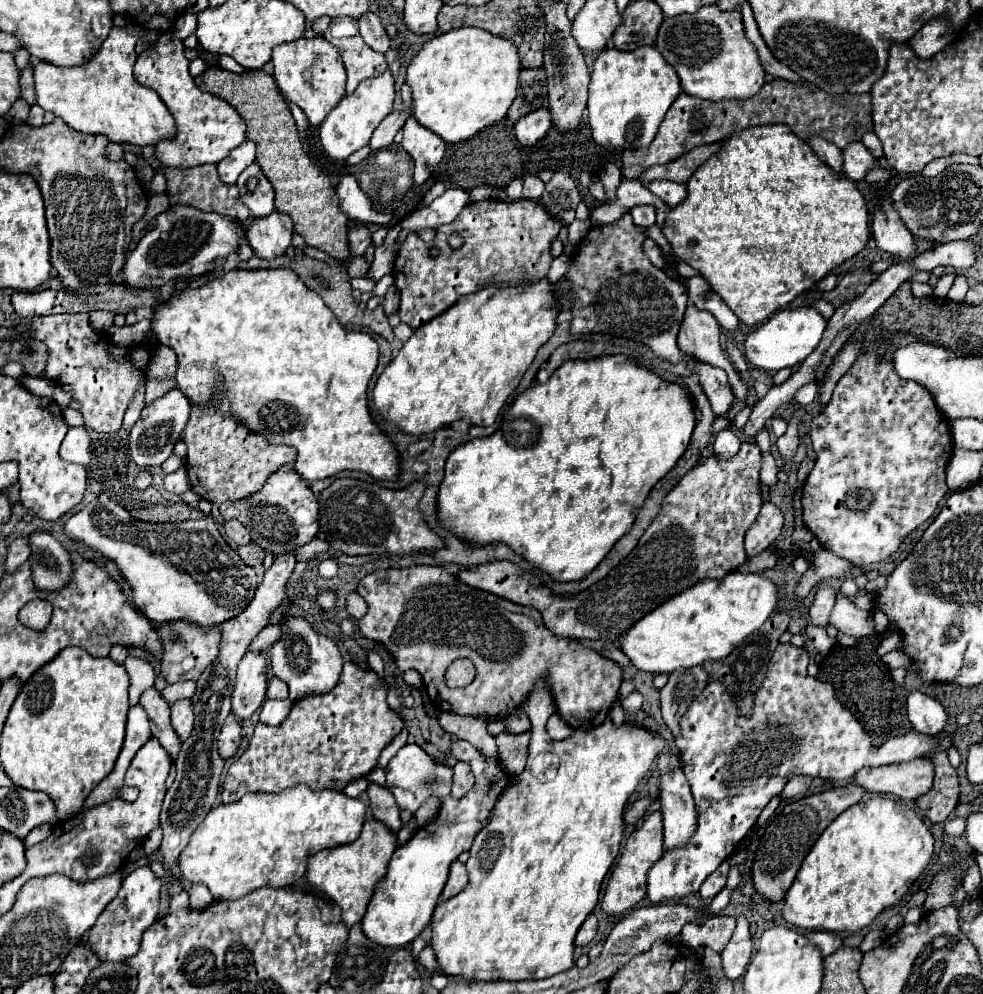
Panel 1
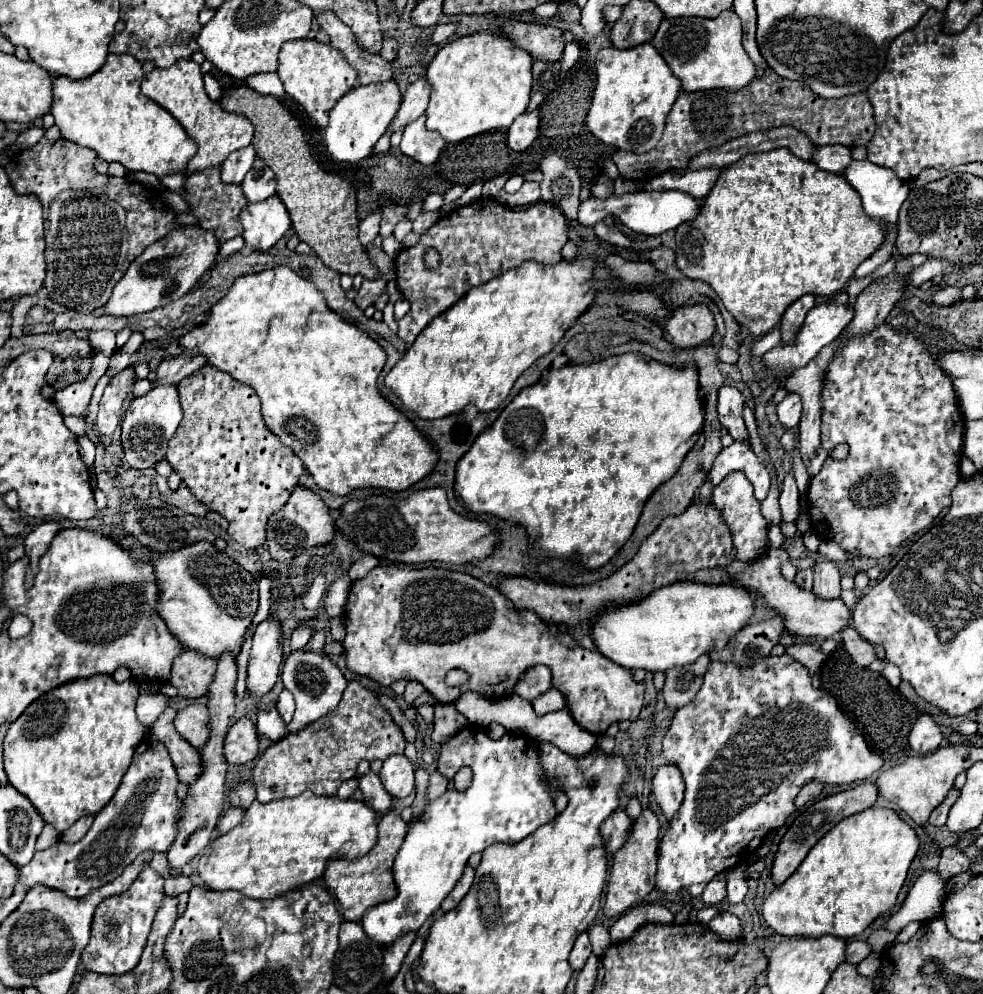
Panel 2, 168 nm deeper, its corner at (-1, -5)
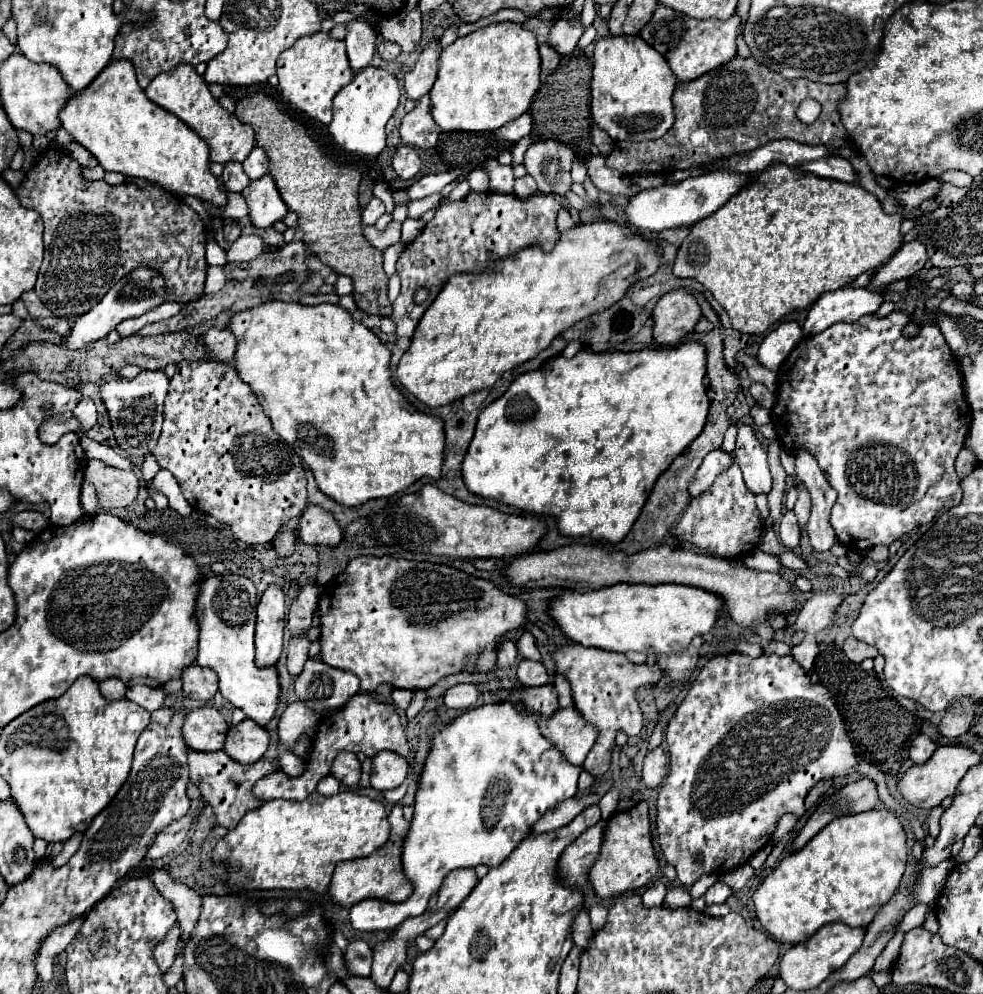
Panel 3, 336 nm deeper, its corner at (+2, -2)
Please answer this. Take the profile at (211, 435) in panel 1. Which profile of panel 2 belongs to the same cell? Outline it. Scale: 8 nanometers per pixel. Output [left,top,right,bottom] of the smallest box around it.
[166,366,304,548]

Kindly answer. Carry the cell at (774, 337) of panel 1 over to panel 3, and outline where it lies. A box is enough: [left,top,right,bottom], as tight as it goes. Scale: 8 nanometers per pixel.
[803,289,883,335]

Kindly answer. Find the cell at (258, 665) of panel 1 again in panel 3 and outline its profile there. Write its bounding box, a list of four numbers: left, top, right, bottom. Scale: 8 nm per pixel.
[255,585,285,667]

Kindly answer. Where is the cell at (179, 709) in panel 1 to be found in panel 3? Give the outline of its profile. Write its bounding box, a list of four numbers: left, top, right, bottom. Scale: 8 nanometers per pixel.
[181,707,227,751]

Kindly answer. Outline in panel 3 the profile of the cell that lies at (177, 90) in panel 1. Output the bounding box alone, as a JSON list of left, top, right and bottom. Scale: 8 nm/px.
[145,63,255,163]

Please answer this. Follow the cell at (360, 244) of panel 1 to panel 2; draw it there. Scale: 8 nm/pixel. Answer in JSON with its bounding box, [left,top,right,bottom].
[360,210,382,246]

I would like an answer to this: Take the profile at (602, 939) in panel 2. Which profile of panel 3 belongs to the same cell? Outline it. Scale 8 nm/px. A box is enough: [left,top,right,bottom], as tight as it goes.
[589,903,607,931]

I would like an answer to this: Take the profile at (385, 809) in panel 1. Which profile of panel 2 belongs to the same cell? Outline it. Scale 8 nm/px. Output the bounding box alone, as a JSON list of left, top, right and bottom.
[356,772,392,812]

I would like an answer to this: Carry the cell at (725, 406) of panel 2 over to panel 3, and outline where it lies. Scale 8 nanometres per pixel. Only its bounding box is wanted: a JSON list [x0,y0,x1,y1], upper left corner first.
[735,425,771,493]

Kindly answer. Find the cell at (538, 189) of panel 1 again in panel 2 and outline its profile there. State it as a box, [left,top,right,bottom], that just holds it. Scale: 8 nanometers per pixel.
[496,182,540,206]

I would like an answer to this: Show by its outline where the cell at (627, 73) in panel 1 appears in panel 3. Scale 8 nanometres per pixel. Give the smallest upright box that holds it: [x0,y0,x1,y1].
[591,35,677,141]

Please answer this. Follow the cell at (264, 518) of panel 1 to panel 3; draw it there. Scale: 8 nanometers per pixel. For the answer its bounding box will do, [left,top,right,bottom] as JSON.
[295,503,343,547]

